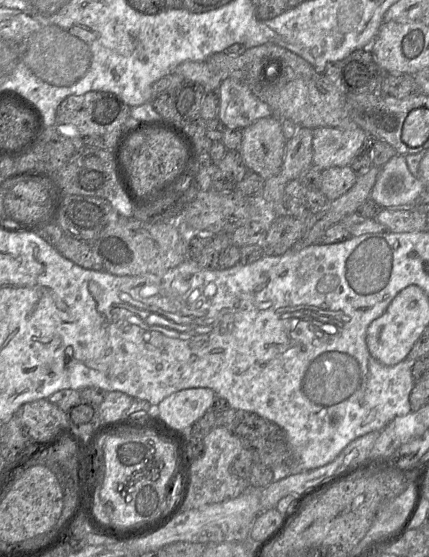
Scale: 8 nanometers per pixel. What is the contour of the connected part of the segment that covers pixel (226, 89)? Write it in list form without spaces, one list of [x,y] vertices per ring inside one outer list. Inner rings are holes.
[[[220,79],[218,87],[218,119],[226,128],[244,129],[261,118],[273,116],[270,106],[256,97],[239,79]]]

